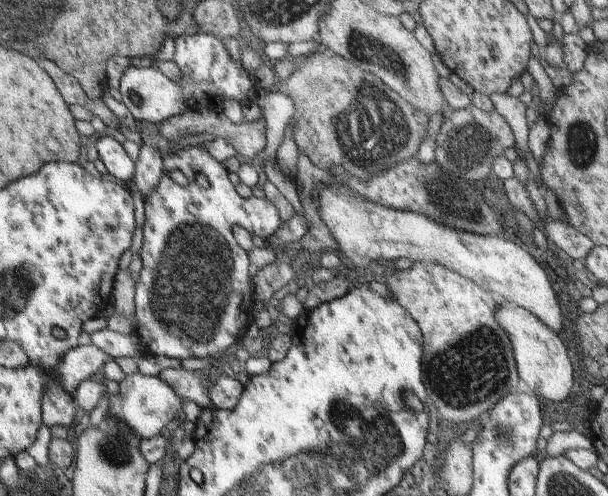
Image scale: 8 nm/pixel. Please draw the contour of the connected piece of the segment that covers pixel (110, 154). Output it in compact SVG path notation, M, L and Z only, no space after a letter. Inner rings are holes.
M101 135L95 143L95 148L99 155L98 159L102 161L107 172L124 182L132 179L135 173L134 162L119 142L113 137Z

